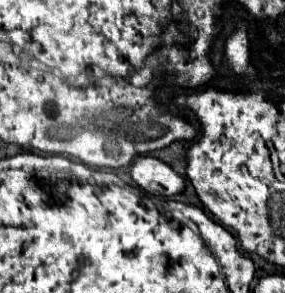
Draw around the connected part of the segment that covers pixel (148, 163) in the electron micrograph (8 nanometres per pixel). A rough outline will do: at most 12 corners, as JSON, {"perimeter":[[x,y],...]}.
{"perimeter":[[136,156],[130,178],[154,196],[184,190],[182,176],[152,156]]}

